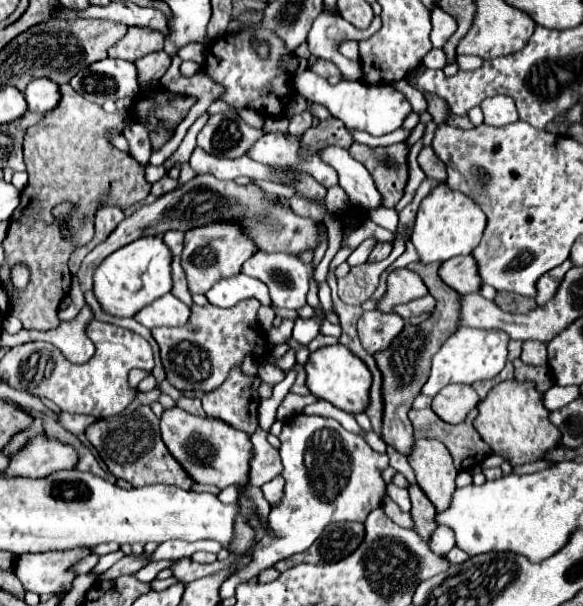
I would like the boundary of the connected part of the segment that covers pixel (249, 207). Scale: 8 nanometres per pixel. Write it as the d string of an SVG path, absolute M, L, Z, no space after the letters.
M196 175L186 185L168 191L150 205L142 205L130 217L126 217L102 243L90 251L80 265L80 285L82 291L92 291L94 269L116 249L140 239L140 237L160 237L166 231L190 231L194 227L210 225L216 221L236 221L244 233L254 241L256 249L262 253L290 253L300 257L306 249L316 249L322 235L322 223L296 215L290 207L280 205L276 199L268 197L258 185L238 185L234 181L220 181L214 175Z

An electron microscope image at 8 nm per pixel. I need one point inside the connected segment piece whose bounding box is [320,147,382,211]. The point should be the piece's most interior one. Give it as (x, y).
(354, 179)

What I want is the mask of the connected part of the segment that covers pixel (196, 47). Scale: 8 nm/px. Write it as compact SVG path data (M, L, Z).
M190 43L180 49L179 56L182 59L193 59L193 61L200 62L201 65L205 61L205 47L196 43Z

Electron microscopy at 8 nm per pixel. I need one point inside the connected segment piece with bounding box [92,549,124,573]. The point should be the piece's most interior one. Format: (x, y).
(107, 561)

